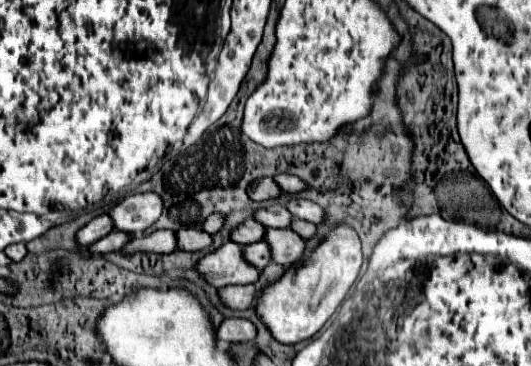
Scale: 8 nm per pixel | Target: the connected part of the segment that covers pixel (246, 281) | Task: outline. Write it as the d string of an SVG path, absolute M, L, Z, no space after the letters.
M225 243L219 249L201 257L195 265L197 273L213 287L225 285L251 285L257 281L259 271L245 263L241 257L243 245Z

